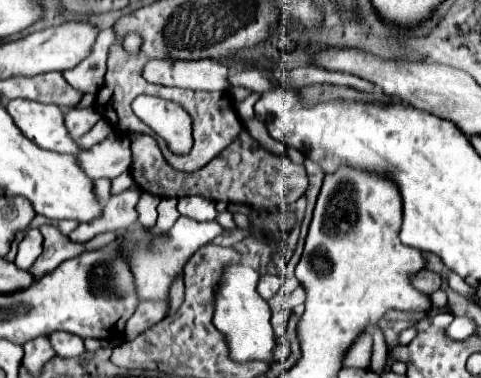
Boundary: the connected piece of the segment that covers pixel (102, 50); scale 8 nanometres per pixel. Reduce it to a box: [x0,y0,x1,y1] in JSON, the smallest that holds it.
[63,27,117,93]

